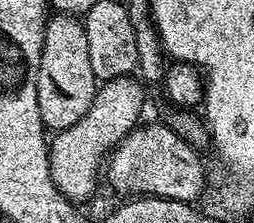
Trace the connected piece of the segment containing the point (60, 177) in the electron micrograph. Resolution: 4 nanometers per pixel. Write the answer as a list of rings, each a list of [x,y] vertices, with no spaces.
[[[123,76],[103,81],[90,102],[90,110],[69,128],[59,129],[48,145],[50,174],[58,190],[68,200],[88,200],[96,192],[96,183],[101,183],[102,169],[121,138],[141,123],[144,112],[144,88],[132,76]]]

